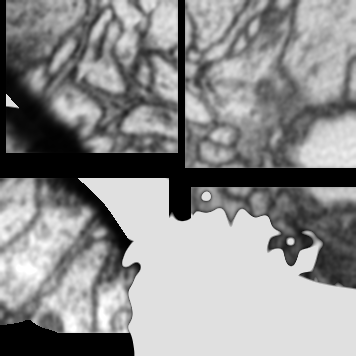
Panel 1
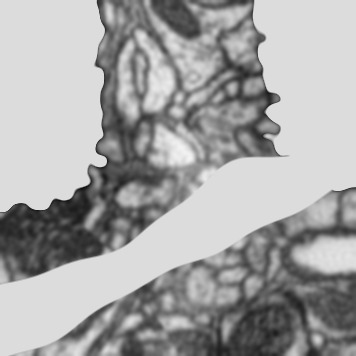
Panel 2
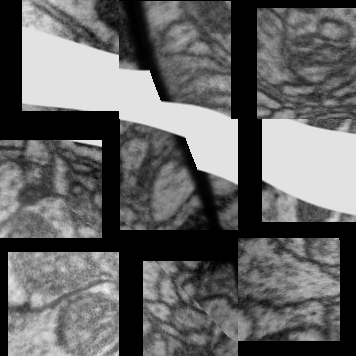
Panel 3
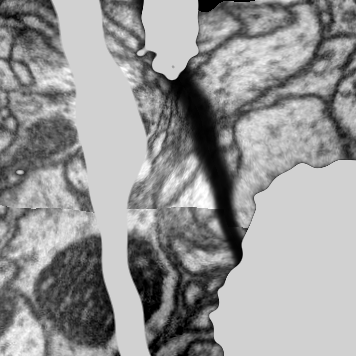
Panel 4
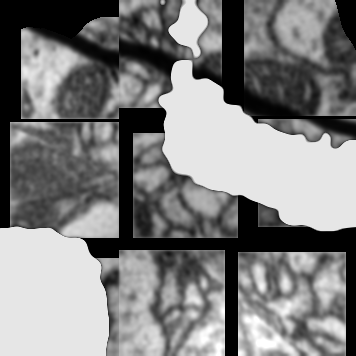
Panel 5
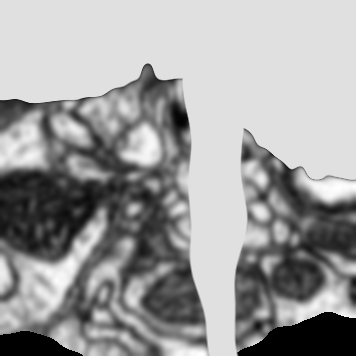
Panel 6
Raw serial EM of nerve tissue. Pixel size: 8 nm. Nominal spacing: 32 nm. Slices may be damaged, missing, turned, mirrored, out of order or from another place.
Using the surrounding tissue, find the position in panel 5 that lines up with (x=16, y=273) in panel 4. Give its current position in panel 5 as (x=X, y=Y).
(x=342, y=91)

